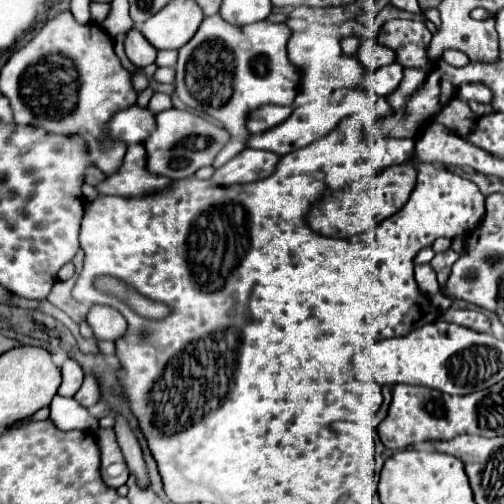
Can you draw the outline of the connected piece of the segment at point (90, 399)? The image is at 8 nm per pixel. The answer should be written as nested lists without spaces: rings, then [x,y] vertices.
[[[87,375],[81,389],[73,395],[73,399],[77,399],[83,407],[93,407],[99,401],[99,387],[97,387],[97,379],[93,375]]]

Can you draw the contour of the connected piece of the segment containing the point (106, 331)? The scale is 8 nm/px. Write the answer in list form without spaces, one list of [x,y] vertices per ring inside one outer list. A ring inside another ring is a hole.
[[[93,305],[87,313],[87,323],[95,333],[95,339],[115,341],[127,331],[125,317],[117,309],[105,307],[105,305]]]

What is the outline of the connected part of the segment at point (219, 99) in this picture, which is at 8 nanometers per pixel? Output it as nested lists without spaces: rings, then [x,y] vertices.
[[[213,15],[205,17],[193,39],[179,49],[175,65],[175,91],[179,99],[187,107],[217,119],[231,133],[231,141],[215,157],[215,169],[245,149],[245,141],[251,135],[245,123],[251,111],[263,105],[293,103],[299,91],[299,75],[287,57],[289,37],[291,29],[285,23],[259,21],[245,27],[233,27],[219,15]]]

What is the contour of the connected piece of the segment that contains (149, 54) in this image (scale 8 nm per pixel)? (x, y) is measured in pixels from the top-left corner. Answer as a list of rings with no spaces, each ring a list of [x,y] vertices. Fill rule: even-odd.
[[[133,27],[133,29],[127,33],[125,53],[127,53],[129,61],[131,61],[137,69],[145,69],[147,65],[155,63],[155,57],[157,57],[157,49],[153,49],[153,45],[149,45],[149,41],[145,41],[145,37],[141,37],[141,35],[137,33],[137,27]]]

